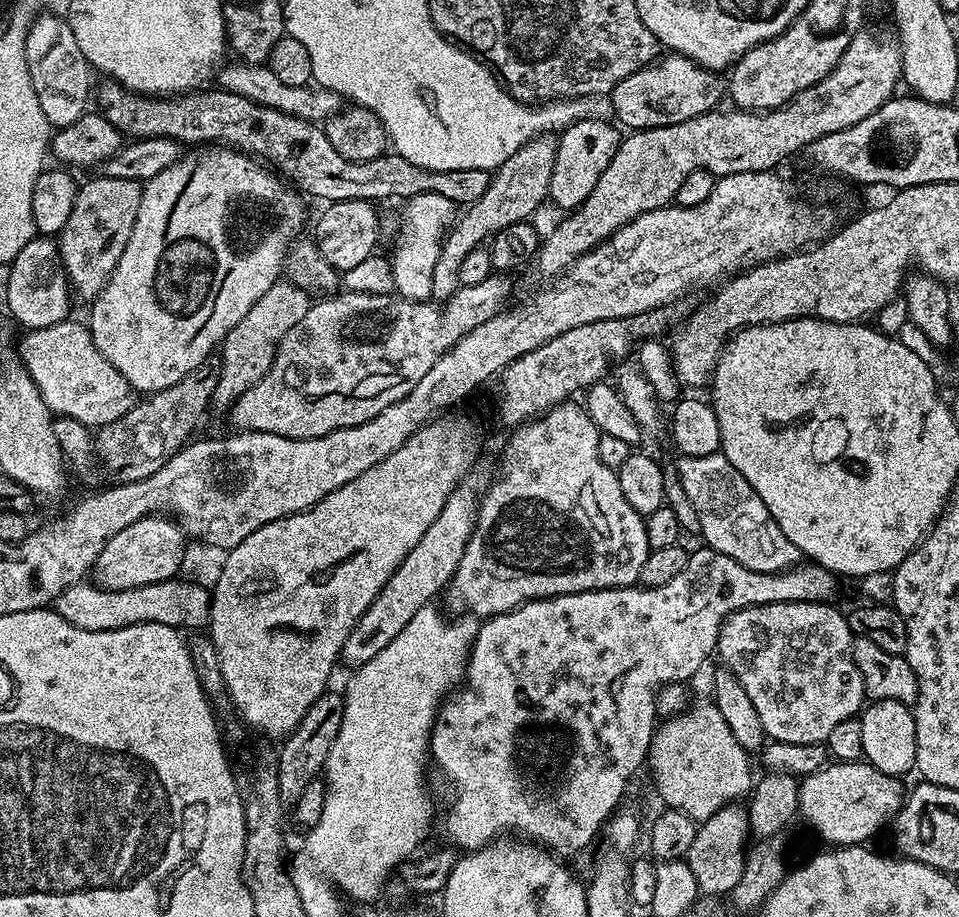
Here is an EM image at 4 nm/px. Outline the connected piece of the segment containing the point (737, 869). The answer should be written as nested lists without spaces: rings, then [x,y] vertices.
[[[736,807],[720,808],[696,829],[694,846],[690,846],[686,859],[690,870],[694,870],[696,886],[701,893],[721,888],[728,894],[743,876],[745,853],[750,844],[750,816],[745,809],[743,812]]]

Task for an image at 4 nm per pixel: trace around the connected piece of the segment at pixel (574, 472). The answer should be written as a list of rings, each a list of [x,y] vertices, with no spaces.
[[[561,402],[557,404],[556,407],[549,408],[547,412],[519,425],[519,427],[513,431],[516,433],[514,433],[513,436],[509,438],[508,445],[506,445],[504,448],[504,465],[502,465],[500,468],[500,477],[498,477],[497,480],[489,486],[489,488],[487,485],[486,491],[479,497],[478,507],[476,509],[476,523],[474,525],[473,534],[471,538],[468,539],[468,545],[462,554],[462,560],[458,562],[456,572],[453,573],[450,581],[451,590],[453,589],[456,591],[457,598],[460,599],[461,602],[469,608],[466,609],[473,617],[487,618],[489,616],[497,616],[503,612],[512,612],[515,610],[515,608],[520,608],[523,604],[529,604],[531,600],[544,600],[548,596],[565,596],[566,594],[574,594],[575,592],[594,592],[597,588],[623,588],[625,586],[632,586],[635,585],[640,579],[640,571],[642,570],[642,566],[646,562],[646,558],[648,557],[648,553],[650,551],[648,547],[648,539],[646,538],[646,526],[644,525],[645,517],[640,516],[638,514],[638,510],[634,510],[634,506],[630,506],[630,502],[626,502],[626,494],[622,494],[622,486],[618,482],[616,472],[610,466],[606,466],[602,462],[602,458],[599,457],[598,442],[600,441],[602,435],[600,429],[597,428],[592,419],[588,417],[587,411],[585,411],[581,405],[579,408],[579,406],[576,404],[568,403],[569,402]]]

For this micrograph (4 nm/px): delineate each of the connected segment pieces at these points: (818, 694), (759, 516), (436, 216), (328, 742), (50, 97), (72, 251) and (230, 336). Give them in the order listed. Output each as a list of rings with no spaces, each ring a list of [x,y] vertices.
[[[801,600],[778,602],[777,604],[751,604],[748,608],[739,608],[736,612],[731,612],[724,625],[720,627],[718,657],[720,656],[721,662],[724,663],[721,665],[727,671],[732,672],[734,678],[738,678],[742,690],[746,690],[754,710],[758,710],[758,718],[764,727],[764,735],[769,741],[819,744],[826,740],[834,726],[838,726],[840,722],[848,717],[855,717],[865,707],[866,693],[864,691],[864,683],[862,682],[862,674],[852,657],[854,637],[848,625],[848,618],[843,611],[840,613],[838,609],[831,608],[832,606],[828,602],[815,604],[814,602],[802,602]]]
[[[723,453],[702,458],[683,456],[677,461],[680,484],[699,521],[707,547],[734,558],[756,573],[782,572],[801,561],[801,553],[786,538],[758,492]]]
[[[427,192],[407,201],[408,217],[404,220],[402,232],[404,240],[396,244],[396,249],[390,253],[395,291],[405,300],[424,302],[431,297],[431,278],[435,263],[441,254],[442,241],[449,227],[448,218],[454,212],[454,205],[442,194]]]
[[[326,690],[310,706],[310,710],[306,710],[306,714],[300,719],[296,729],[288,733],[281,743],[285,744],[278,748],[278,782],[285,805],[295,805],[296,799],[304,793],[308,783],[323,773],[328,751],[338,734],[343,717],[344,696],[332,690]]]
[[[52,14],[33,23],[24,40],[22,58],[28,64],[30,78],[34,82],[34,94],[38,94],[38,103],[42,106],[42,114],[46,114],[49,126],[56,130],[66,128],[89,111],[88,95],[94,92],[94,72],[82,50],[78,50],[78,42],[67,19]]]
[[[97,174],[93,180],[85,184],[83,181],[79,185],[74,210],[70,210],[70,218],[58,236],[58,251],[74,285],[75,295],[77,292],[85,302],[95,300],[110,278],[118,258],[122,258],[122,250],[126,250],[126,242],[138,218],[138,206],[143,193],[141,181],[110,178],[103,174]]]
[[[278,282],[270,286],[270,290],[266,290],[266,294],[262,294],[254,306],[250,306],[250,310],[246,310],[246,318],[242,318],[242,322],[238,322],[238,326],[226,334],[218,349],[218,356],[221,356],[218,361],[220,377],[212,395],[213,409],[224,412],[228,408],[229,411],[247,388],[253,388],[268,374],[282,338],[286,338],[288,331],[298,326],[302,318],[306,318],[309,307],[310,297],[307,293],[289,282]]]

